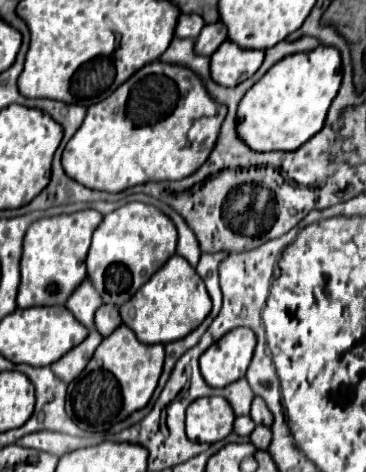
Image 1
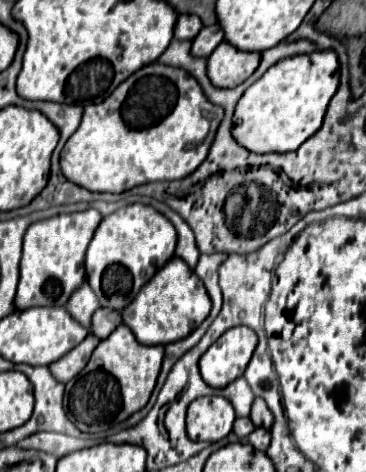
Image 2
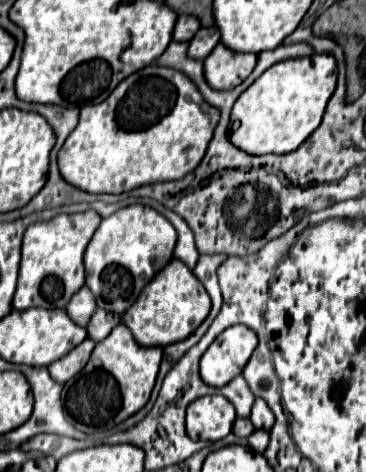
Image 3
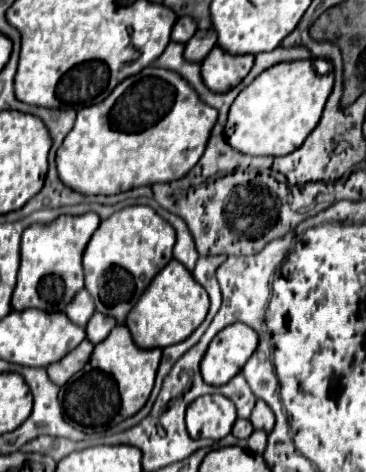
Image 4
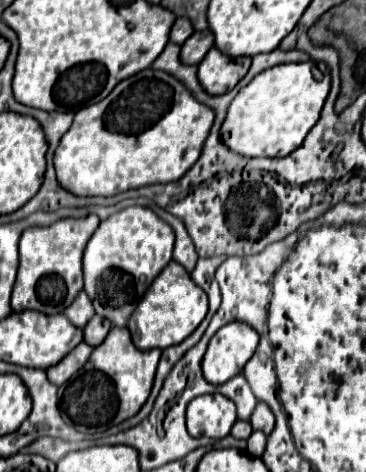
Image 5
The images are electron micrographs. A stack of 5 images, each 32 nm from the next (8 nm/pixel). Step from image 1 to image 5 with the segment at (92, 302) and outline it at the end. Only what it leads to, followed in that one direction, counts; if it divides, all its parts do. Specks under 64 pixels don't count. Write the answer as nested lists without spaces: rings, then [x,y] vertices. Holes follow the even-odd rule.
[[[82,290],[76,300],[64,310],[64,314],[68,316],[68,320],[78,326],[78,328],[84,328],[88,324],[88,320],[94,316],[94,306],[92,306],[92,300],[88,298],[88,294]]]

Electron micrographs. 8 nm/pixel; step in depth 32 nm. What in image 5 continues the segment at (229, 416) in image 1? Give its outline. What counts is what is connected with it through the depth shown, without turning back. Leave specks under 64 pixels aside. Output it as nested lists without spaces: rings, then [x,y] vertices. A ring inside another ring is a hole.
[[[204,394],[186,410],[186,426],[194,438],[224,438],[230,434],[232,424],[238,420],[236,406],[222,394]]]

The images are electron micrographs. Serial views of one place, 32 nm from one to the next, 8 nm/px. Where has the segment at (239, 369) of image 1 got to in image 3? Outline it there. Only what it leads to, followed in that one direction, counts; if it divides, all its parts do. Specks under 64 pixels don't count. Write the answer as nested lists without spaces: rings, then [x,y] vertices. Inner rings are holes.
[[[236,324],[226,328],[204,352],[200,360],[200,376],[214,388],[226,386],[242,374],[254,348],[258,344],[256,332],[248,326]]]

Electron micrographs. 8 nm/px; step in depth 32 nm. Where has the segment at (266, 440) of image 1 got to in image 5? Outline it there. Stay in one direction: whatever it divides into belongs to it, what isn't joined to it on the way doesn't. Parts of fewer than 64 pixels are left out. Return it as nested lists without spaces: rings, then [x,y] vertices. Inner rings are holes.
[[[252,432],[252,436],[248,438],[248,452],[252,456],[260,456],[266,448],[266,434],[264,432]]]

